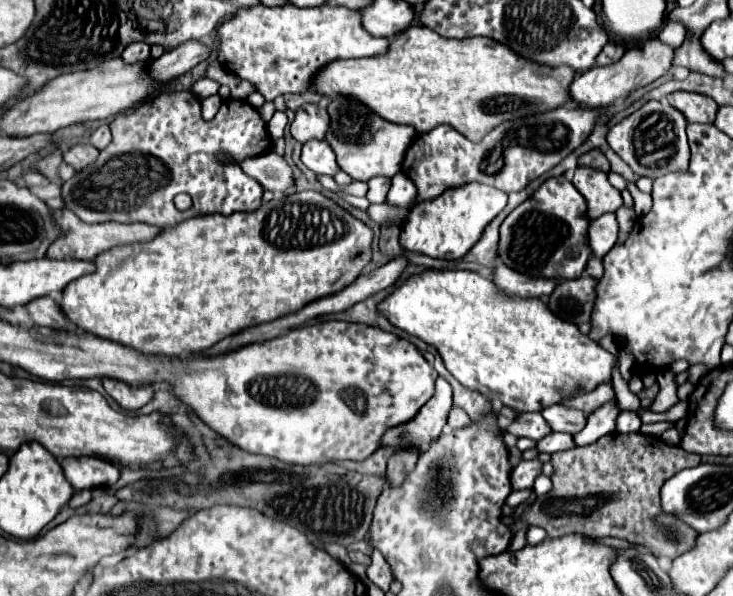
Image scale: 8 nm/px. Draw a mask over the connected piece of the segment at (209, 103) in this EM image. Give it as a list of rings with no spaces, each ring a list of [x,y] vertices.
[[[211,95],[211,97],[205,97],[201,99],[201,109],[203,109],[203,119],[213,119],[215,113],[219,111],[221,107],[221,97],[219,95]]]

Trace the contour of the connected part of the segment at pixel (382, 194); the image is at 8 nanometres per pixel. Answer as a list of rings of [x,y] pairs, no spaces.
[[[375,177],[369,181],[369,191],[367,191],[367,199],[371,203],[383,203],[387,197],[387,191],[391,187],[391,179],[383,179],[383,177]]]

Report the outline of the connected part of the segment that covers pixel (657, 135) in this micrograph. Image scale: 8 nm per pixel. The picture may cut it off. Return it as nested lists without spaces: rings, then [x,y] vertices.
[[[647,101],[639,111],[611,127],[607,141],[611,149],[637,173],[639,177],[657,179],[667,173],[685,171],[689,167],[689,143],[685,135],[687,119],[669,103]]]

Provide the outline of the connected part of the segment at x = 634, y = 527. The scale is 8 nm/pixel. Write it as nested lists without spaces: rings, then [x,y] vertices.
[[[609,433],[591,445],[555,453],[551,457],[551,463],[555,467],[555,473],[551,477],[553,489],[543,497],[537,497],[523,515],[523,519],[529,525],[543,527],[549,537],[563,537],[569,533],[581,533],[593,539],[619,537],[619,539],[637,543],[641,547],[647,547],[655,557],[669,557],[669,559],[677,559],[679,555],[695,547],[699,533],[687,527],[687,523],[677,521],[675,515],[667,515],[661,509],[659,489],[677,471],[699,465],[701,463],[699,455],[687,453],[683,451],[683,447],[677,447],[677,445],[667,445],[659,437],[653,437],[653,435]]]

